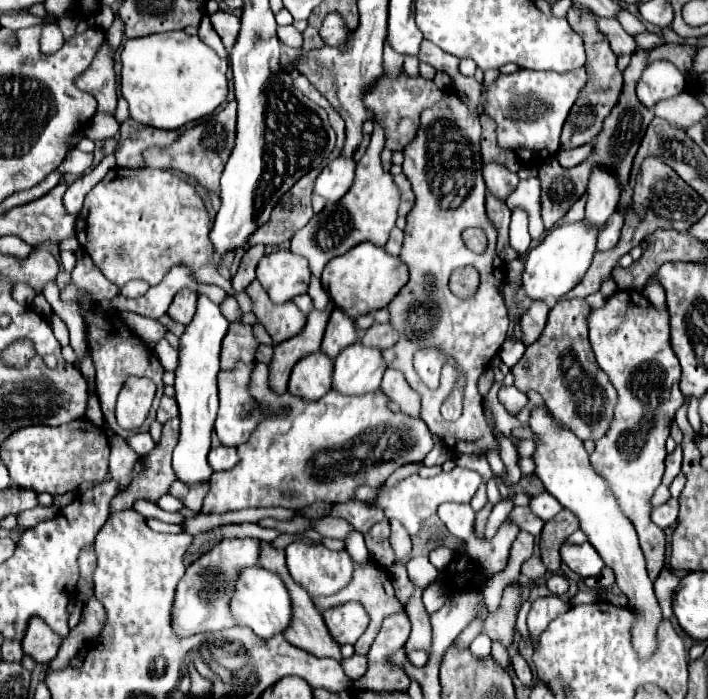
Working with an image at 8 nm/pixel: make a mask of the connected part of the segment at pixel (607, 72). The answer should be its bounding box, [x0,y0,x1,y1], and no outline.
[559,6,623,150]

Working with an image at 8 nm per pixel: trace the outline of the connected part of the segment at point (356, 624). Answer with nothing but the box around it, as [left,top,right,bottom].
[321,602,369,646]

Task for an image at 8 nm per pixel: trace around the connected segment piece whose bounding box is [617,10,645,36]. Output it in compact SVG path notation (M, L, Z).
M619 10L617 20L619 20L621 26L625 28L625 32L629 32L631 36L635 36L635 34L639 34L639 32L645 32L645 26L641 24L641 20L635 18L633 14L629 14L627 10Z

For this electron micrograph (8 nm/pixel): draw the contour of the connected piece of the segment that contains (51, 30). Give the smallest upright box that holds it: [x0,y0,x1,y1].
[41,24,63,54]

